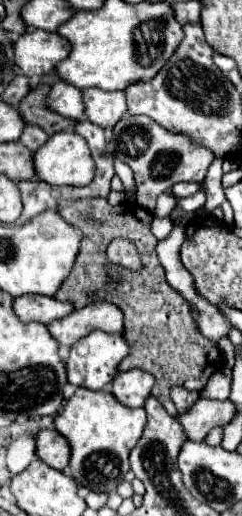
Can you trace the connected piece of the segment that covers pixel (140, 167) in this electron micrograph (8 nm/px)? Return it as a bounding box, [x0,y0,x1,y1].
[113,113,213,207]

